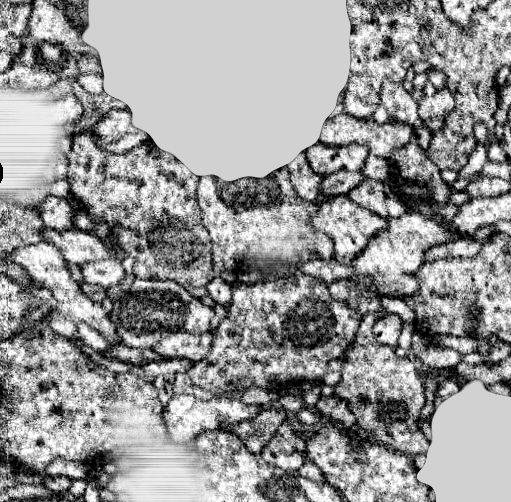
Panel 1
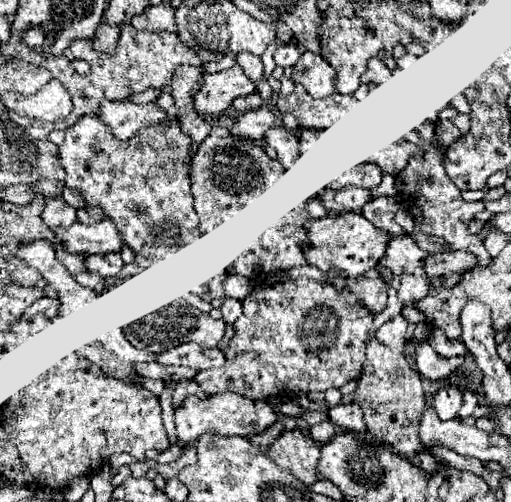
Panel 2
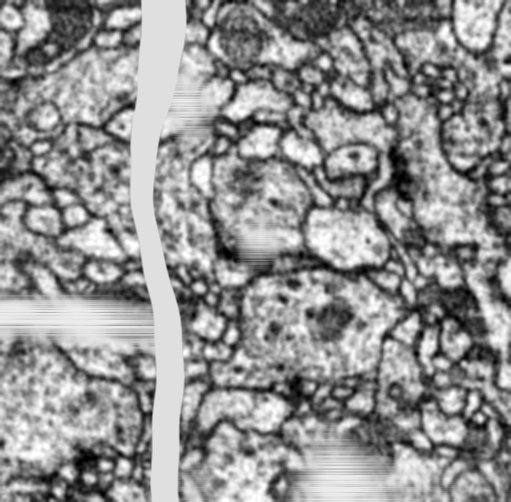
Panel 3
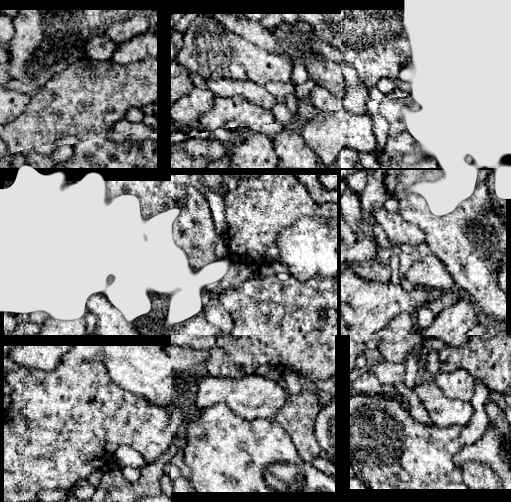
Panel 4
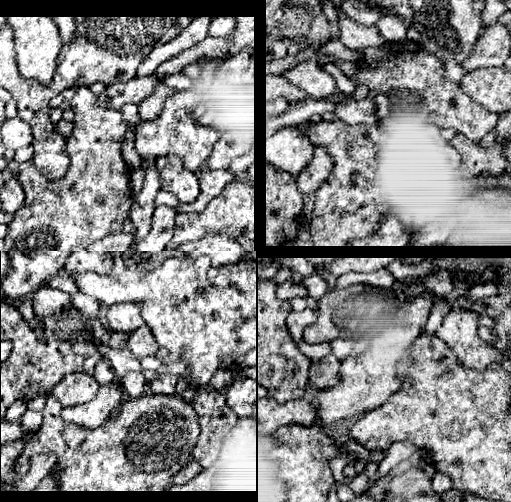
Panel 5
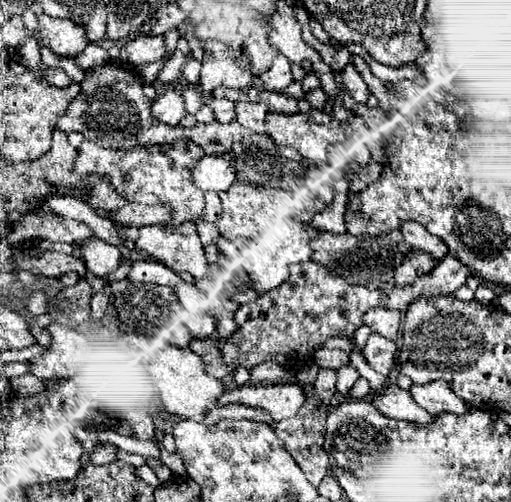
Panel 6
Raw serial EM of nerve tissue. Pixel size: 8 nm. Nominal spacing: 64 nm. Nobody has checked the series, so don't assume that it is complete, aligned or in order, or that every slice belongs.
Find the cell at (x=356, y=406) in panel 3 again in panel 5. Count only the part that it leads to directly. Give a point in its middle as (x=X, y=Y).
(x=165, y=385)

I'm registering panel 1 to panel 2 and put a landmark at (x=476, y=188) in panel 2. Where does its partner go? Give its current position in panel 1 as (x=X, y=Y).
(x=459, y=167)

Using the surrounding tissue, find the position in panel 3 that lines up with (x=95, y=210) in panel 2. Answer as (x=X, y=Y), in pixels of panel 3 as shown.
(x=79, y=215)

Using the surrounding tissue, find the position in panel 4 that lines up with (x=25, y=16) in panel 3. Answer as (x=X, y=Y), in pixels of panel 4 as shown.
(x=14, y=29)

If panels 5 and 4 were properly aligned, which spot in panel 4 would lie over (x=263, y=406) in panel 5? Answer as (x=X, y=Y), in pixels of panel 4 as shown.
(x=255, y=387)

